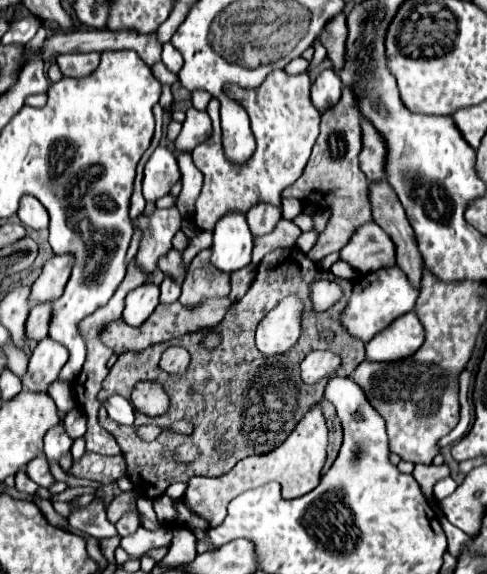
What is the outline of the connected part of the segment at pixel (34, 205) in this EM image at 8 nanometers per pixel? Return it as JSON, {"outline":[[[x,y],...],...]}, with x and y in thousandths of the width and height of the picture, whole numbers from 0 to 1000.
{"outline":[[[47,341],[35,376],[43,380],[43,387],[51,394],[72,397],[72,401],[88,401],[101,394],[101,373],[97,373],[92,359],[68,341]]]}

